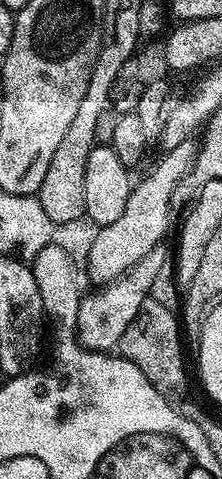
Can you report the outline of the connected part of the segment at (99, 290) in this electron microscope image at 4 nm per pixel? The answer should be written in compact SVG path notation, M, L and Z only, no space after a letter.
M160 244L151 248L151 252L147 252L147 256L139 260L139 264L131 264L127 272L123 272L115 280L98 285L93 288L93 291L90 289L82 297L77 313L77 338L82 346L89 350L102 352L116 351L119 336L127 332L127 324L135 320L141 305L150 298L155 276L162 268L164 260L171 255L170 247L166 246Z

